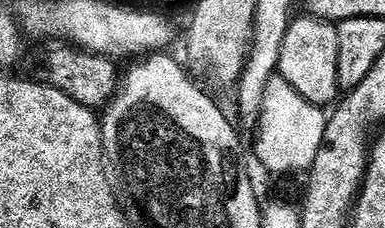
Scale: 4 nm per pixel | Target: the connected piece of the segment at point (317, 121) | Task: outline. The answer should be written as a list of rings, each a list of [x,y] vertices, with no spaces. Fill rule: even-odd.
[[[278,75],[269,79],[269,87],[265,87],[265,103],[261,107],[257,132],[254,134],[255,153],[260,163],[271,173],[302,174],[310,170],[324,148],[327,118],[328,114],[320,106],[297,95],[286,79]]]

